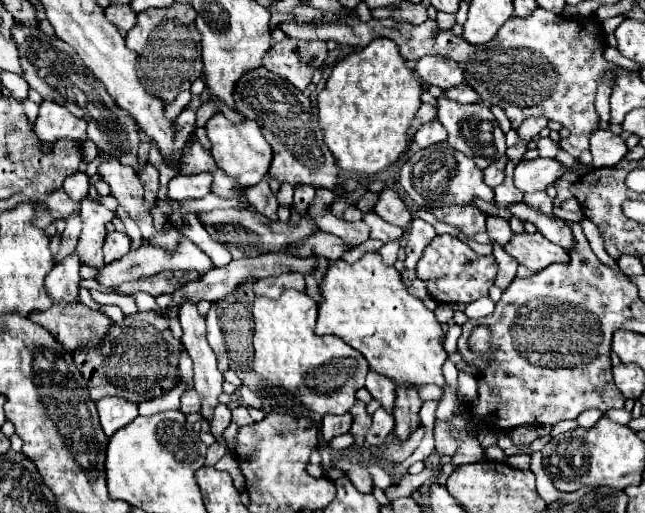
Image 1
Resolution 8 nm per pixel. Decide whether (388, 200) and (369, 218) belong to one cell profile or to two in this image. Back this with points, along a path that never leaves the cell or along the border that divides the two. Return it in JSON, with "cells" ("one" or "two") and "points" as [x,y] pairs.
{"cells":"two","points":[[374,211],[375,214],[378,214],[381,218],[383,218],[383,220],[386,220],[389,224],[400,226],[401,228],[404,228],[406,230]]}

